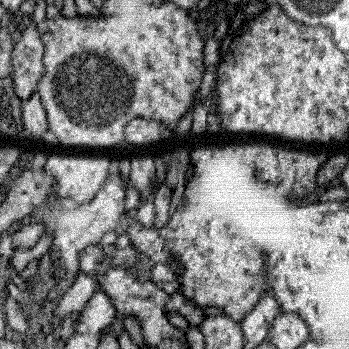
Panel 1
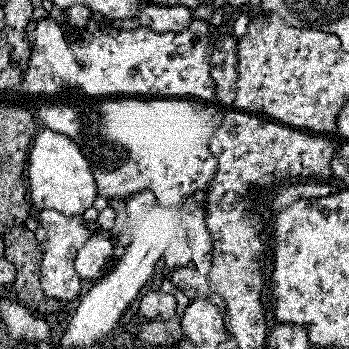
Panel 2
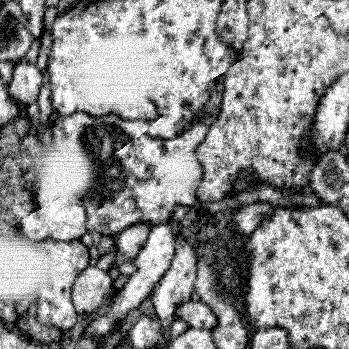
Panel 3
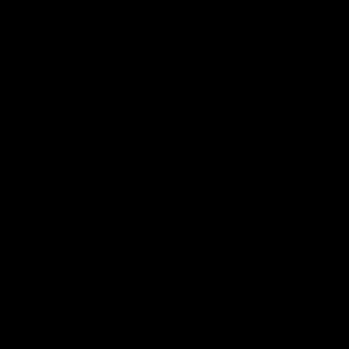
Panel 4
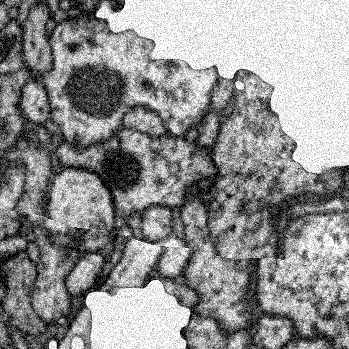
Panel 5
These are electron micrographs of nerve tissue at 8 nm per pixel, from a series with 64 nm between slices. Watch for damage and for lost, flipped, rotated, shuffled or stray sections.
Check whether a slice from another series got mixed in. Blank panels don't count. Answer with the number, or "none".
none

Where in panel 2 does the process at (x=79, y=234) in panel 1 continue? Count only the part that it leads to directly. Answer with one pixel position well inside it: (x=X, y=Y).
(x=106, y=218)

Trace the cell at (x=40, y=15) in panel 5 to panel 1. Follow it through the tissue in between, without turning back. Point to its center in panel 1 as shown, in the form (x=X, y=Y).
(x=27, y=65)

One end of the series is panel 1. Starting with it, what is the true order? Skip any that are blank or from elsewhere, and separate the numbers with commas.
1, 5, 2, 3

